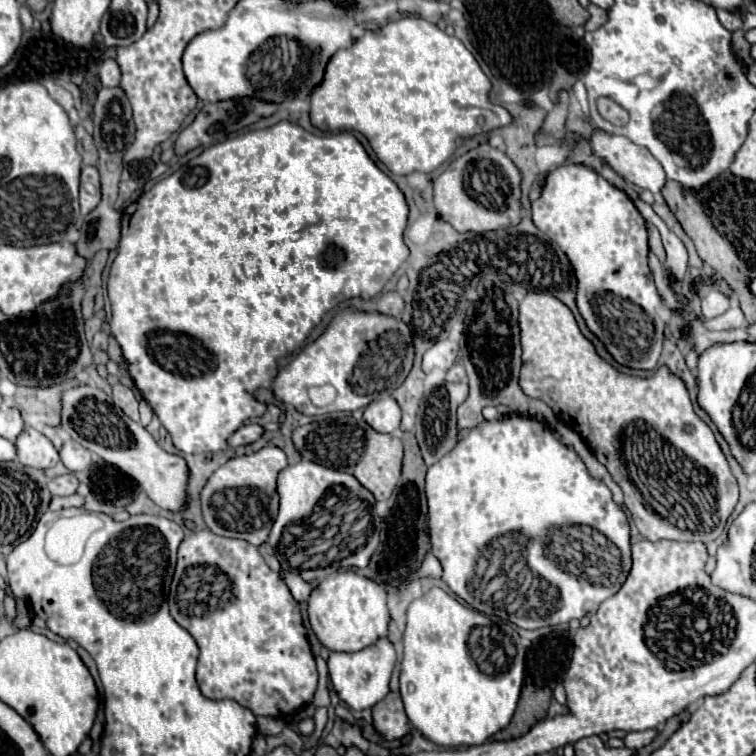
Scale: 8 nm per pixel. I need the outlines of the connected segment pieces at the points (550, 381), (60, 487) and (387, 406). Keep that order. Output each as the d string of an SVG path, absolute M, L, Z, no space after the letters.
M527 294L519 304L519 326L523 346L519 384L523 392L547 402L557 418L571 426L587 442L595 458L607 466L625 494L625 506L629 508L641 536L651 542L715 540L725 530L727 518L735 510L739 486L713 430L695 414L685 382L667 366L655 368L647 378L619 372L613 364L603 360L597 354L595 344L581 334L573 312L551 294Z
M65 474L49 482L49 490L53 496L71 496L77 492L77 488L79 488L79 480L73 474Z
M383 398L383 400L375 400L365 408L363 414L365 422L383 434L391 434L399 428L401 422L401 410L397 406L397 402L393 398Z

